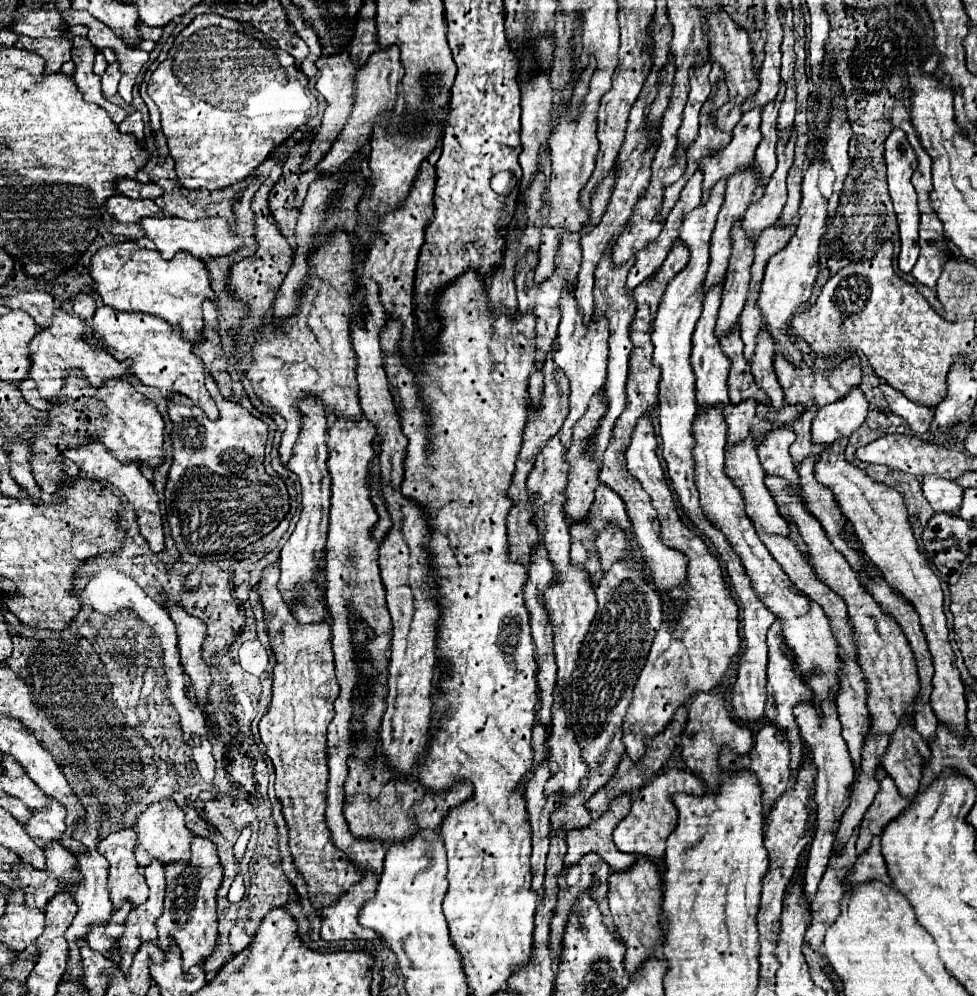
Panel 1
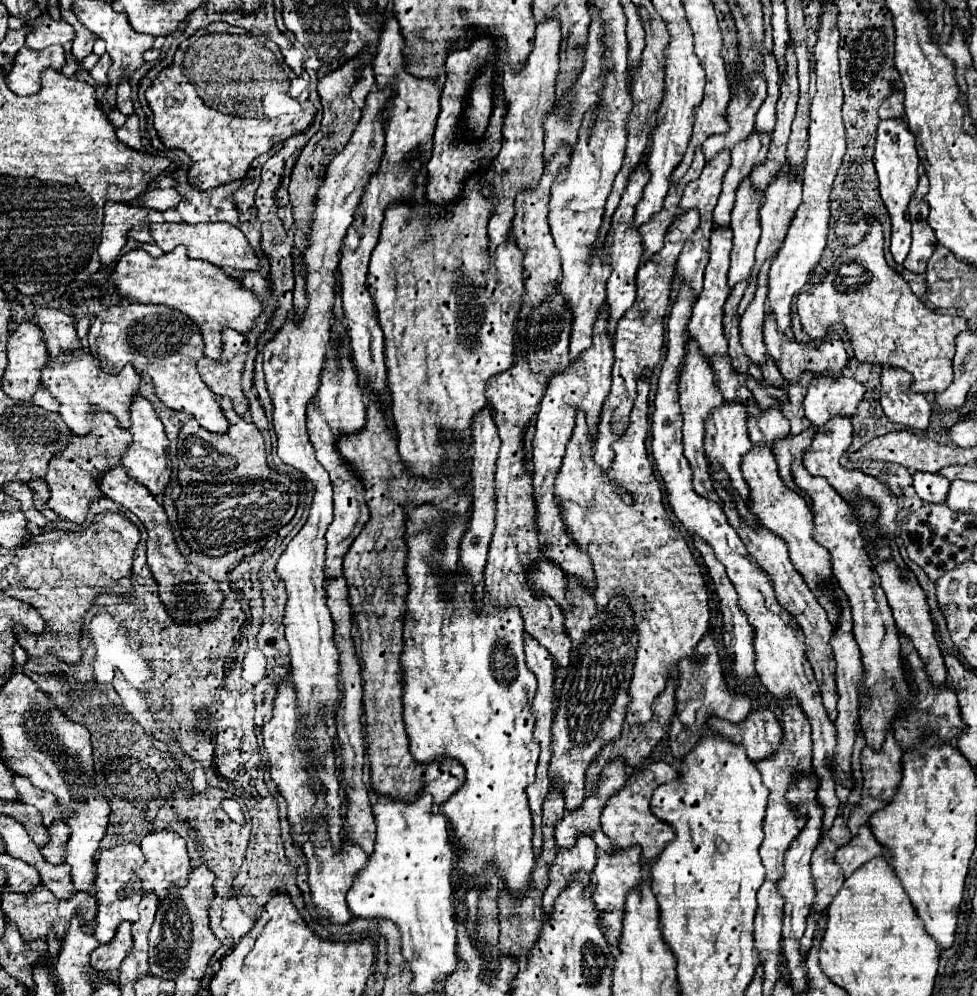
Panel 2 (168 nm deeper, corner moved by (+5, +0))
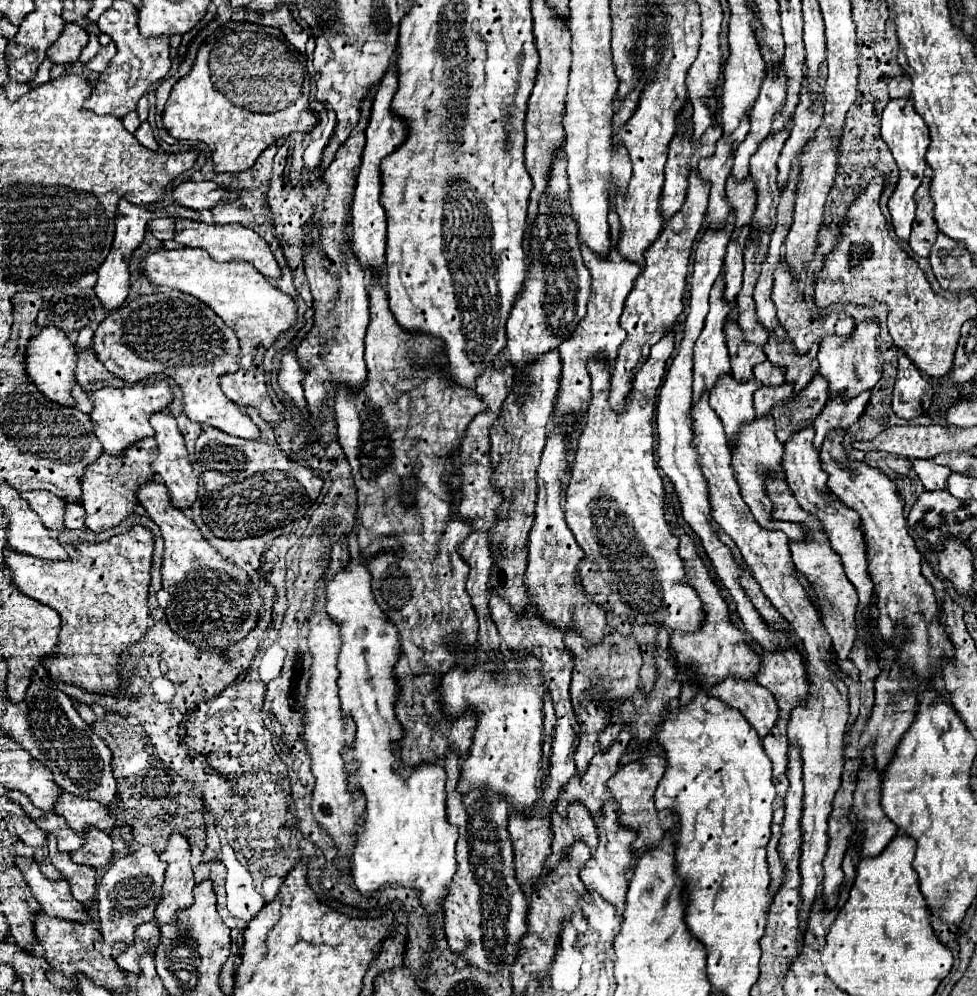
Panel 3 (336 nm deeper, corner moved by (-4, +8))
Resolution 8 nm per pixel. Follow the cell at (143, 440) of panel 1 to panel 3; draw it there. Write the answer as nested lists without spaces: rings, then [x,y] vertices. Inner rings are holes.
[[[153,413],[151,415],[151,427],[155,429],[155,441],[157,441],[157,459],[153,461],[153,471],[157,471],[157,475],[163,479],[171,503],[181,509],[181,507],[191,507],[195,497],[197,497],[197,475],[193,475],[193,469],[189,465],[189,457],[187,457],[187,449],[185,449],[185,441],[181,431],[177,429],[177,421],[173,415],[165,413]]]

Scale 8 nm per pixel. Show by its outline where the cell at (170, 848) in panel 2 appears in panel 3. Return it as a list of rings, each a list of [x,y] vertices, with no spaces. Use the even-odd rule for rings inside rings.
[[[171,833],[159,857],[169,865],[165,871],[163,897],[159,901],[159,907],[155,909],[155,919],[159,925],[163,925],[163,923],[173,923],[175,911],[187,909],[193,903],[195,879],[189,863],[191,847],[183,835]]]

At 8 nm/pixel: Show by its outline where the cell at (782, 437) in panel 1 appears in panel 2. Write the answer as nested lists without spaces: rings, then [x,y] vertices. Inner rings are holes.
[[[764,409],[758,415],[748,415],[748,435],[754,445],[774,443],[790,433],[788,419],[780,409]]]

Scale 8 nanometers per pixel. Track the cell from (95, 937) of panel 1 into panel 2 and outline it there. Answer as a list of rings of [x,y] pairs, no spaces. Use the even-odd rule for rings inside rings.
[[[124,921],[118,927],[118,937],[114,937],[114,941],[110,941],[110,945],[100,945],[94,953],[92,953],[92,967],[96,971],[112,971],[112,969],[120,969],[122,959],[132,951],[132,933],[130,933],[130,923]]]

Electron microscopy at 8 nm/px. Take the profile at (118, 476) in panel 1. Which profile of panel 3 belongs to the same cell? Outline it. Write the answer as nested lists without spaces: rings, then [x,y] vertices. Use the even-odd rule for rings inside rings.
[[[153,479],[139,485],[137,499],[149,517],[161,527],[161,537],[165,541],[161,575],[163,589],[169,593],[165,613],[171,629],[201,649],[225,649],[243,639],[253,629],[259,607],[263,605],[249,577],[237,565],[225,561],[217,549],[203,539],[195,523],[187,519],[181,509],[171,505],[167,489],[161,481]]]

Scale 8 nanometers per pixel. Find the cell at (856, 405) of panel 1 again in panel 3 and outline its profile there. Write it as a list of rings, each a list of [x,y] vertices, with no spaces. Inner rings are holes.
[[[863,321],[855,327],[849,339],[841,339],[835,335],[827,335],[819,347],[819,375],[829,383],[829,395],[841,395],[845,401],[853,399],[861,391],[869,391],[881,379],[881,365],[879,365],[879,349],[875,339],[879,335],[879,325],[875,321]]]

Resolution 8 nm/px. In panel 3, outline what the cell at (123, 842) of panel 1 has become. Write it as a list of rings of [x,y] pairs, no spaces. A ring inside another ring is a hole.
[[[143,845],[137,851],[127,853],[121,859],[115,859],[97,889],[97,903],[99,903],[99,927],[103,933],[105,943],[121,941],[131,945],[133,943],[133,931],[135,925],[151,921],[157,903],[161,901],[161,887],[163,887],[163,873],[167,865],[159,859],[159,855],[153,851],[153,847]]]

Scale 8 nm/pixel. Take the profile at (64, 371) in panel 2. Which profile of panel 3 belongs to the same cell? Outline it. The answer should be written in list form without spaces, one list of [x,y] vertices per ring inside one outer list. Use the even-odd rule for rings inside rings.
[[[155,381],[155,383],[133,383],[133,385],[123,385],[123,387],[93,387],[85,391],[87,397],[93,399],[93,411],[91,411],[91,423],[93,423],[93,433],[103,445],[107,453],[123,453],[123,449],[143,437],[151,437],[153,429],[149,425],[149,415],[155,411],[163,411],[173,395],[167,385],[167,381]]]

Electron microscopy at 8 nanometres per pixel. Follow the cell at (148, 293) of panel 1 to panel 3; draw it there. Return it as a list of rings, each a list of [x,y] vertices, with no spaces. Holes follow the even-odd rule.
[[[183,247],[177,251],[169,249],[149,251],[141,259],[139,269],[141,275],[155,287],[179,289],[209,305],[225,321],[225,325],[237,333],[241,345],[239,365],[243,369],[251,369],[255,347],[257,345],[271,347],[273,341],[293,325],[297,315],[295,301],[283,291],[279,291],[257,269],[253,269],[251,263],[239,263],[239,261],[217,263],[205,253],[205,249],[199,247]]]

